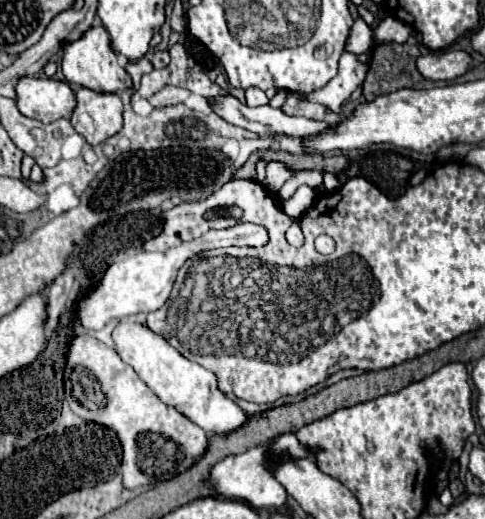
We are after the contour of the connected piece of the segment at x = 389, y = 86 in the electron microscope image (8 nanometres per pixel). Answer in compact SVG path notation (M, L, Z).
M390 43L374 49L364 81L366 101L406 87L406 79L416 79L416 47L408 43Z

